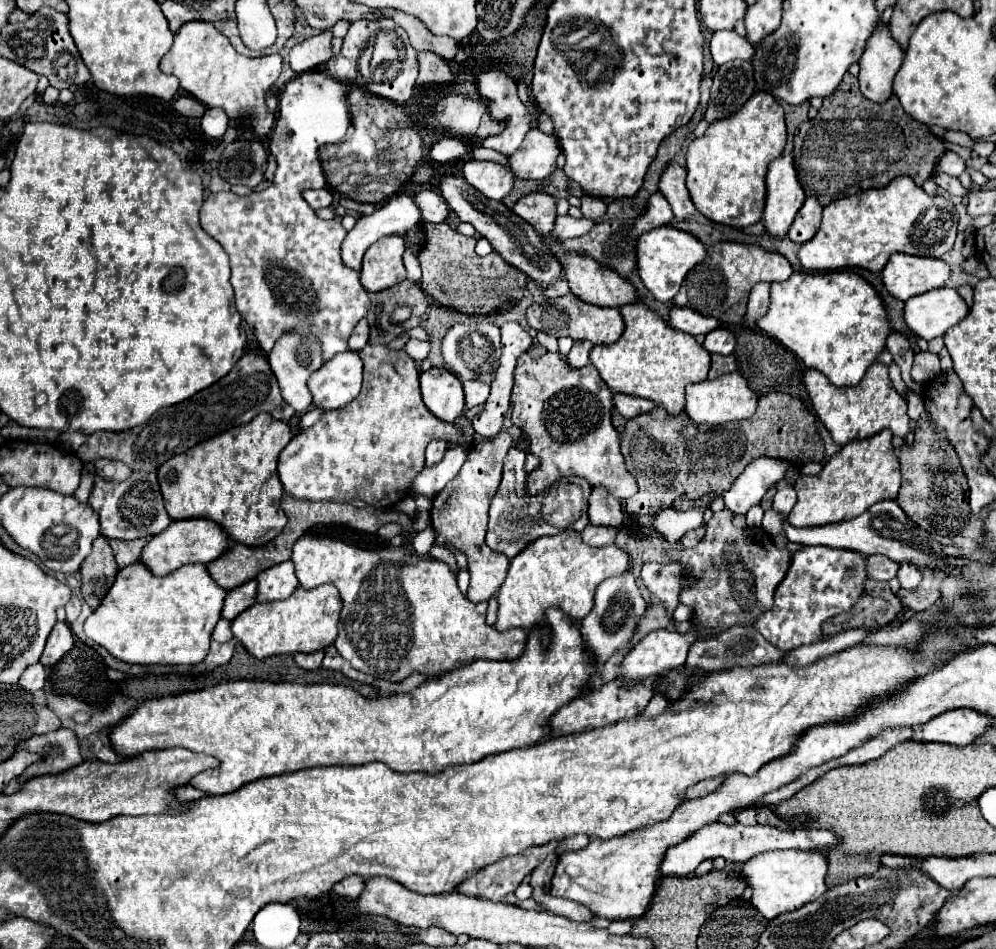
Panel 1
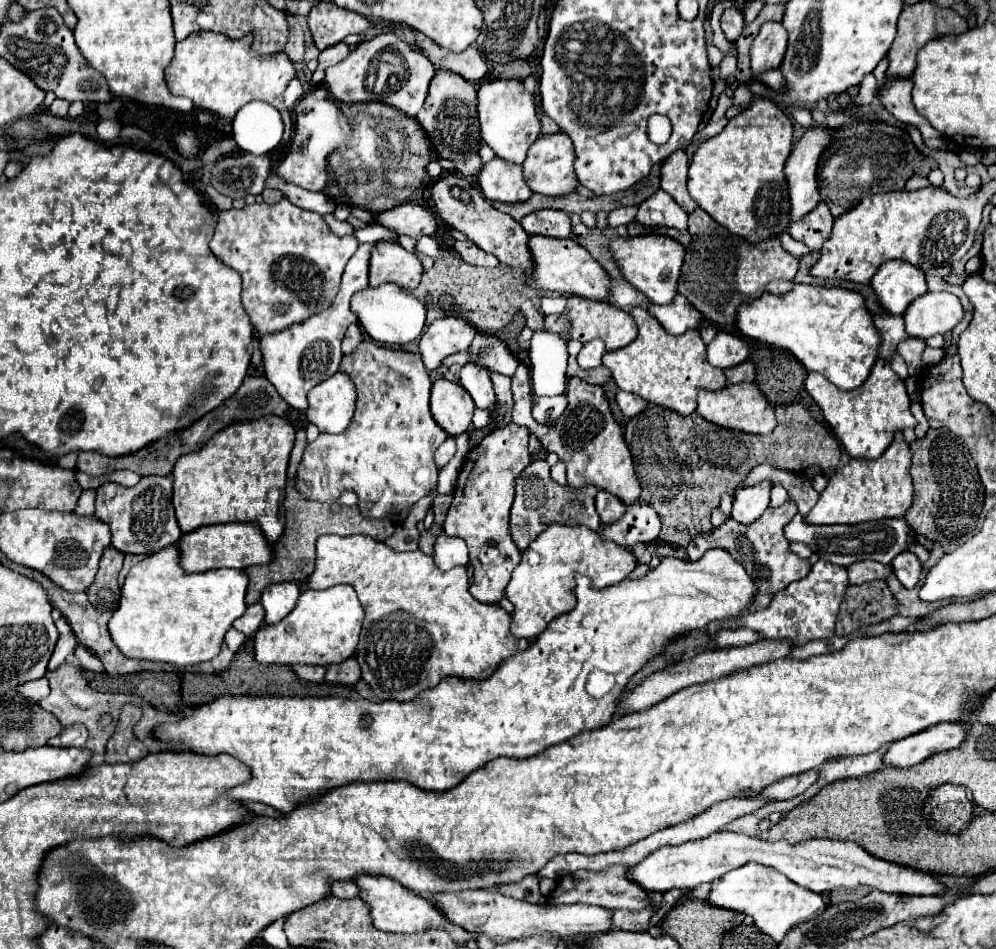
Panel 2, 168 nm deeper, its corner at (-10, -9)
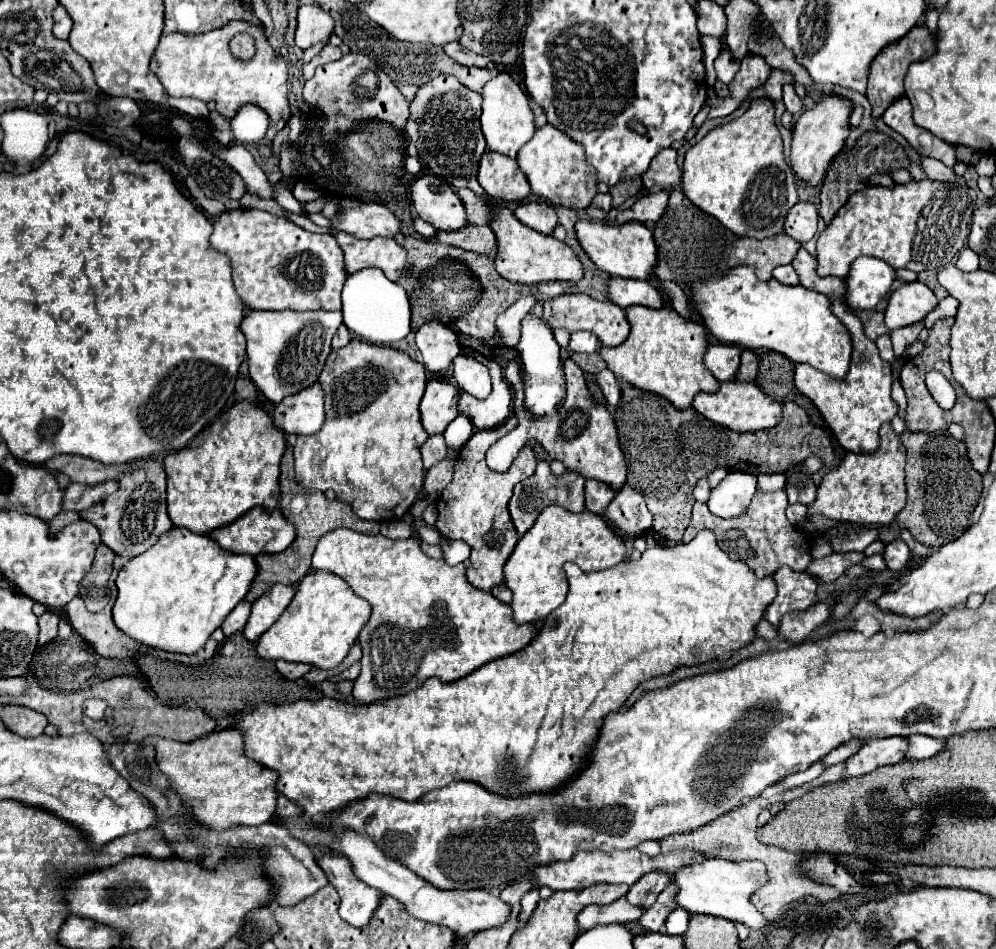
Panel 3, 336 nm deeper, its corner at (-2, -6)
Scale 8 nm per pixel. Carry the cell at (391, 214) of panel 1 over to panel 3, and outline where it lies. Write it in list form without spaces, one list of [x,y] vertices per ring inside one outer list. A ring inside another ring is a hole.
[[[265,310],[249,312],[241,320],[241,332],[247,342],[249,376],[261,394],[277,404],[285,396],[301,392],[317,382],[331,350],[331,338],[343,322],[341,312],[295,312],[295,310]]]

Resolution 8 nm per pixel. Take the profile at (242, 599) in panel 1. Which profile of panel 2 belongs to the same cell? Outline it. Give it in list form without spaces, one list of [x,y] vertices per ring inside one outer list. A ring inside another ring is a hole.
[[[255,603],[247,607],[247,611],[233,623],[233,627],[245,635],[253,635],[263,625],[263,617],[265,617],[263,605]]]

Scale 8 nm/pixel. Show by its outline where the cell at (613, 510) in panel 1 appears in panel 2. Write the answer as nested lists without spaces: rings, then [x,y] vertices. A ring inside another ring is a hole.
[[[605,491],[597,493],[595,503],[597,503],[597,513],[599,513],[603,525],[611,525],[611,523],[619,521],[627,511],[627,507],[615,495],[605,493]]]

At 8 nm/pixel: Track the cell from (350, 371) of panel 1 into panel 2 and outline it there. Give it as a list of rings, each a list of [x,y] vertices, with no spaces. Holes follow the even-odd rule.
[[[339,371],[333,377],[321,381],[313,387],[307,395],[309,409],[305,411],[309,423],[317,425],[321,433],[341,433],[349,427],[355,405],[357,393],[351,375]]]

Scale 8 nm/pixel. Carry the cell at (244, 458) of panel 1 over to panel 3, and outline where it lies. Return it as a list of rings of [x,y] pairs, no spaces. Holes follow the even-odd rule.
[[[249,400],[235,402],[227,412],[219,414],[185,450],[165,456],[167,472],[167,512],[175,526],[183,526],[197,534],[209,534],[215,528],[227,526],[247,510],[261,506],[275,510],[279,504],[279,464],[285,452],[285,434],[277,432],[271,416]]]

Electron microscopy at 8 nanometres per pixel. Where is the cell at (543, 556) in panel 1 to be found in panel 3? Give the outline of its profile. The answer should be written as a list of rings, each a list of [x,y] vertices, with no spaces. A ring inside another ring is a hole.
[[[549,504],[537,516],[533,528],[529,528],[517,542],[511,558],[505,564],[505,582],[513,592],[511,608],[517,624],[533,624],[551,614],[563,604],[567,596],[567,578],[563,564],[573,562],[585,572],[605,570],[625,560],[623,538],[617,536],[609,524],[589,510],[571,512],[559,504]]]

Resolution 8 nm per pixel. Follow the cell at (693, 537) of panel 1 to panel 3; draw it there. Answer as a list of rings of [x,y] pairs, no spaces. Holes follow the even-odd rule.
[[[619,380],[619,384],[621,400],[615,408],[615,422],[627,460],[627,482],[643,494],[653,514],[653,530],[669,540],[681,542],[695,502],[691,490],[701,476],[711,474],[717,466],[757,476],[785,472],[809,456],[819,456],[825,466],[833,462],[829,434],[811,426],[809,416],[795,402],[785,404],[783,420],[777,428],[739,434],[709,422],[695,408],[679,410],[659,394],[639,390],[623,380]]]

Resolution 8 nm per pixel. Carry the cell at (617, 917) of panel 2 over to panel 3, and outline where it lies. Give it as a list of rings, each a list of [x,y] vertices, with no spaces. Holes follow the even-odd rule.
[[[661,870],[645,874],[635,882],[635,886],[631,886],[631,890],[627,892],[627,900],[631,900],[631,904],[649,908],[657,900],[657,896],[665,890],[669,880],[671,878],[665,872],[661,874]]]

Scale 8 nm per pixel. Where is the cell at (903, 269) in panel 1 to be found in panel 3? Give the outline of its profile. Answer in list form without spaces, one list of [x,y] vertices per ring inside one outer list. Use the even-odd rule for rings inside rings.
[[[859,256],[845,276],[845,302],[851,310],[875,308],[891,290],[895,270],[883,260]]]

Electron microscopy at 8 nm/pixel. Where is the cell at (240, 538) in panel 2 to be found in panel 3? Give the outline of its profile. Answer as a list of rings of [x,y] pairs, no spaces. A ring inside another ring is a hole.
[[[251,508],[233,524],[213,530],[211,538],[221,548],[231,550],[235,554],[251,554],[251,556],[255,556],[255,554],[277,554],[277,552],[283,552],[295,540],[295,526],[291,526],[291,522],[283,516],[283,512],[279,508],[275,508],[273,512],[267,512],[263,508]]]

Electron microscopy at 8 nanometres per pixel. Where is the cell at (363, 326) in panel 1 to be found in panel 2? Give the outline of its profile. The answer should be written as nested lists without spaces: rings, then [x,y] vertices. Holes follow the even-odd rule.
[[[351,325],[351,327],[347,329],[345,339],[343,339],[343,353],[345,353],[345,355],[353,353],[353,351],[359,347],[359,343],[363,343],[363,331],[361,331],[359,325]]]

